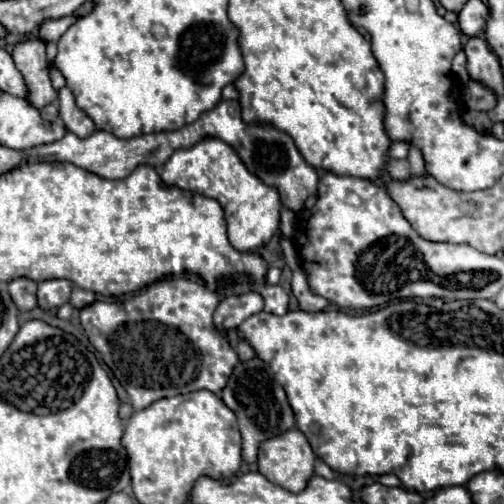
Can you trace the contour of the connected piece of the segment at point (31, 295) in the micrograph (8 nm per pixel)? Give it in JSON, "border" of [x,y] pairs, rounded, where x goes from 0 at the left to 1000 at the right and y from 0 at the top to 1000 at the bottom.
{"border":[[[28,554],[16,562],[16,577],[24,585],[24,597],[40,617],[60,617],[71,609],[71,562],[60,554]]]}

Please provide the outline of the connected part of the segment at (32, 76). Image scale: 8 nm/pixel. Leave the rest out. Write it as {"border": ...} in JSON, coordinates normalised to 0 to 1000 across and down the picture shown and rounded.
{"border":[[[56,77],[36,85],[24,101],[24,117],[32,137],[48,153],[48,165],[56,177],[52,200],[71,216],[87,216],[91,208],[99,208],[115,185],[99,165],[87,81]]]}

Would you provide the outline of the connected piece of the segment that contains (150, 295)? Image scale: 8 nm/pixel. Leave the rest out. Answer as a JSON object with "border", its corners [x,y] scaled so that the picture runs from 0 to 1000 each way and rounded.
{"border":[[[333,550],[298,562],[290,573],[250,597],[190,597],[159,613],[159,641],[179,681],[202,704],[202,716],[218,728],[226,748],[250,772],[266,815],[278,815],[313,792],[345,788],[353,780],[381,780],[393,772],[437,780],[444,772],[464,724],[472,720],[472,704],[452,681],[448,661],[433,653],[421,633],[425,613],[437,597],[440,589],[433,581],[421,581],[405,562],[361,550]]]}

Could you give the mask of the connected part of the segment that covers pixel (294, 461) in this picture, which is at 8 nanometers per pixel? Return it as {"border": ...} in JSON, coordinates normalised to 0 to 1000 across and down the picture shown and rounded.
{"border":[[[571,851],[571,859],[560,859],[556,867],[536,867],[532,875],[516,879],[512,891],[512,938],[524,938],[524,946],[532,946],[532,954],[571,970],[571,974],[599,974],[611,958],[611,950],[623,942],[623,895],[611,879],[611,871],[603,867],[603,859],[595,859],[591,851]]]}

